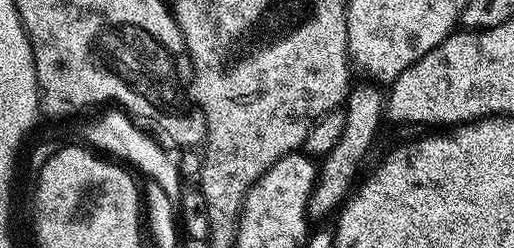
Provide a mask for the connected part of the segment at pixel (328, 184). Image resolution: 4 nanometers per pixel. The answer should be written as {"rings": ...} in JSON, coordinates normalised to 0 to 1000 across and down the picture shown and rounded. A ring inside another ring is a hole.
{"rings":[[[708,327],[712,331],[702,347],[687,343],[665,415],[665,435],[673,452],[673,516],[665,528],[658,581],[650,581],[650,597],[642,597],[642,613],[628,625],[626,657],[619,677],[615,750],[599,798],[601,883],[626,879],[642,847],[652,851],[671,810],[687,754],[689,730],[685,734],[685,726],[698,694],[700,665],[706,661],[708,633],[714,629],[716,601],[722,597],[724,569],[730,565],[732,536],[739,524],[739,488],[743,496],[749,488],[749,367],[745,359],[739,367],[741,351],[722,327]]]}

